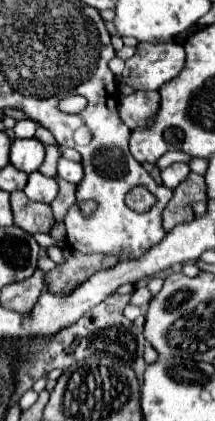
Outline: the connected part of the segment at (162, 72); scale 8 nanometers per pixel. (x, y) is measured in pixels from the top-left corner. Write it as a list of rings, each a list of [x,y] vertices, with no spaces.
[[[177,42],[137,44],[137,52],[125,60],[123,78],[133,90],[159,90],[185,66],[185,50]]]

